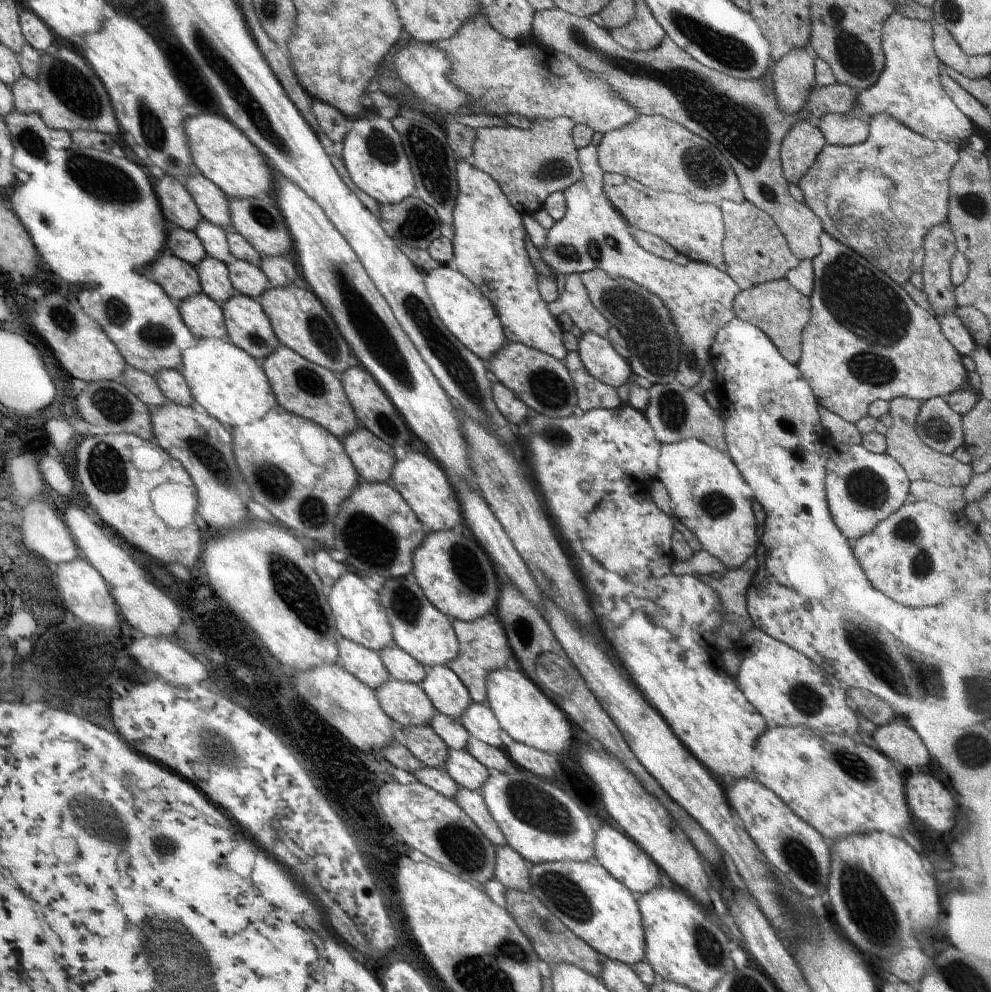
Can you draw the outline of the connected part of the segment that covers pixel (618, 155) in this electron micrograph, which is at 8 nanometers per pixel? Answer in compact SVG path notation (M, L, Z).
M639 115L634 122L602 135L598 164L604 172L618 172L652 190L678 193L700 204L745 201L736 173L716 145L664 116Z

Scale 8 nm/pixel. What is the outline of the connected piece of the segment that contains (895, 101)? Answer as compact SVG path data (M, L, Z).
M900 11L890 14L882 31L884 70L872 88L858 90L856 106L868 116L888 114L924 138L966 146L974 134L974 124L948 98L940 84L942 69L934 52L933 38L930 21L908 18Z

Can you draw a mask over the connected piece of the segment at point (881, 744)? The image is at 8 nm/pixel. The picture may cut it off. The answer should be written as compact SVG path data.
M893 720L879 726L872 734L881 754L892 762L900 762L906 768L920 768L930 762L926 745L918 736L904 720Z

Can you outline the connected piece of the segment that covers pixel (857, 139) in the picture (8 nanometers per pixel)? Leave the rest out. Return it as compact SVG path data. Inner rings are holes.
M824 114L820 116L820 122L812 122L812 124L818 124L818 128L825 136L828 145L852 146L862 144L869 135L869 126L867 121L860 119L854 114Z

